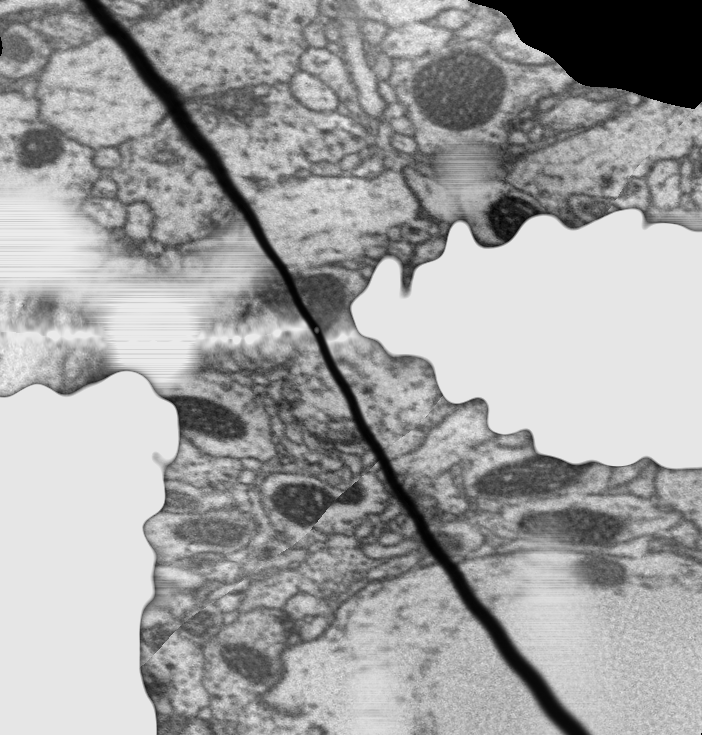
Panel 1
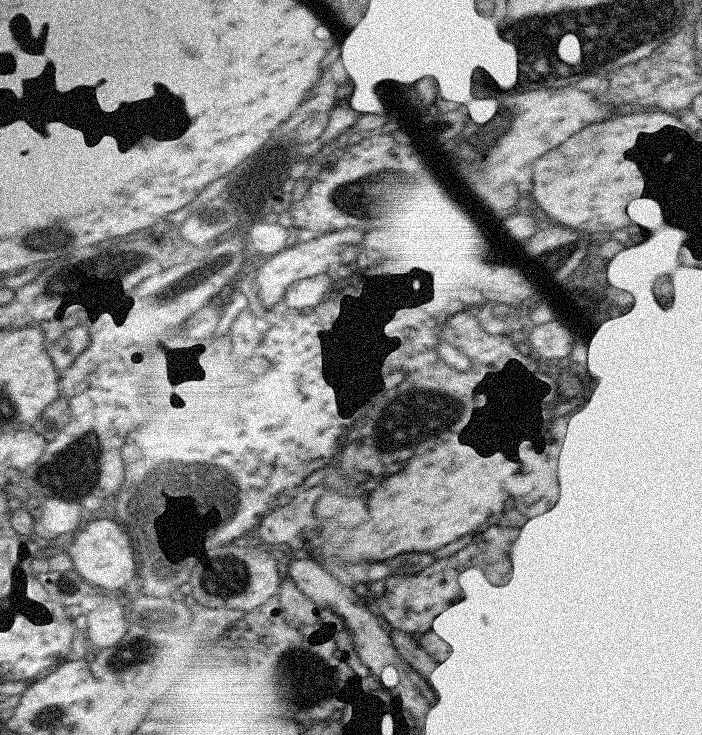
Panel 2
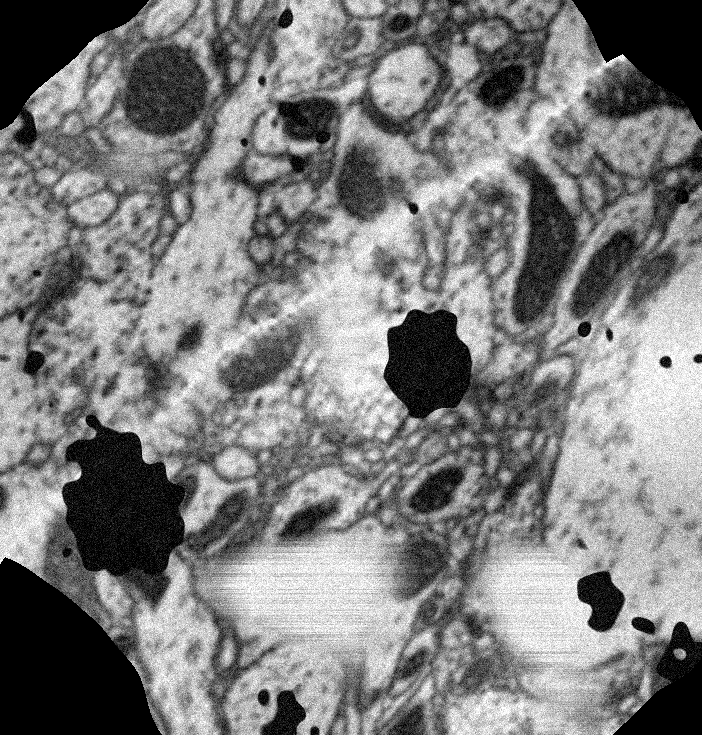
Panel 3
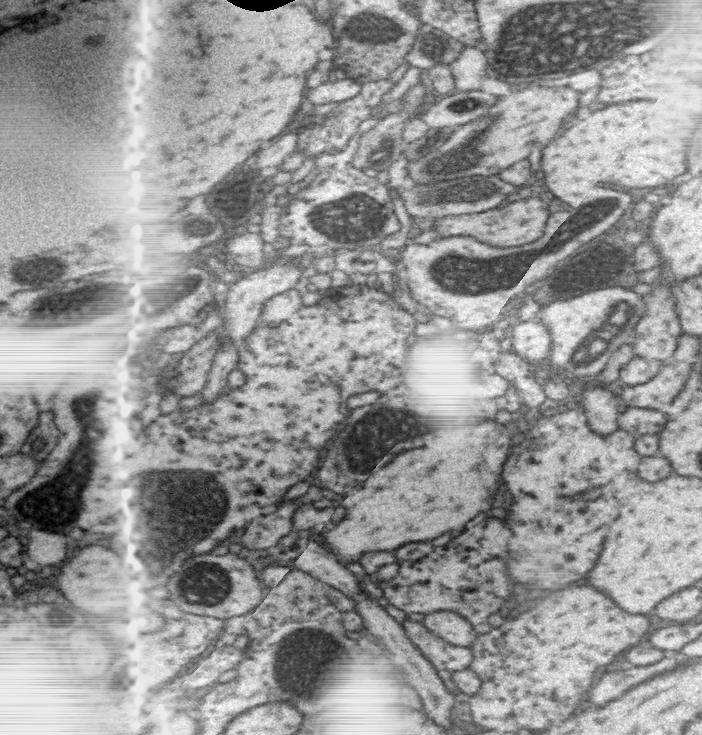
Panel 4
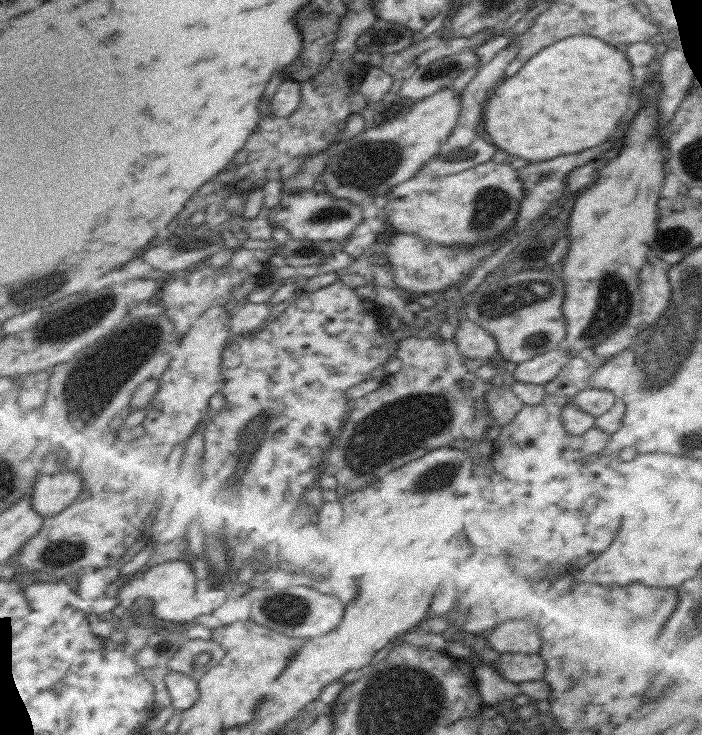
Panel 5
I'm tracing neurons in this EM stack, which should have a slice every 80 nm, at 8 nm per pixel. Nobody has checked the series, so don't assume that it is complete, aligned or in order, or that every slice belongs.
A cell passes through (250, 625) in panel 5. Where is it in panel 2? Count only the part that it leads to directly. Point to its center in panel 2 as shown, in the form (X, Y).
(131, 676)

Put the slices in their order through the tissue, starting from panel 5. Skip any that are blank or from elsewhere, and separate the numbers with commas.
5, 3, 1, 4, 2

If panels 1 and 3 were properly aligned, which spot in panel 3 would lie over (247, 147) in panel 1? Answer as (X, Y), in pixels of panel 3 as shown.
(104, 297)

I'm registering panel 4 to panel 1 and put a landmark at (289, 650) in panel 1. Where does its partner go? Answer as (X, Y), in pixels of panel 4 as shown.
(345, 49)

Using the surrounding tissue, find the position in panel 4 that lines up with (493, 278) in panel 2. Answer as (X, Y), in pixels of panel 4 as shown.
(456, 304)

